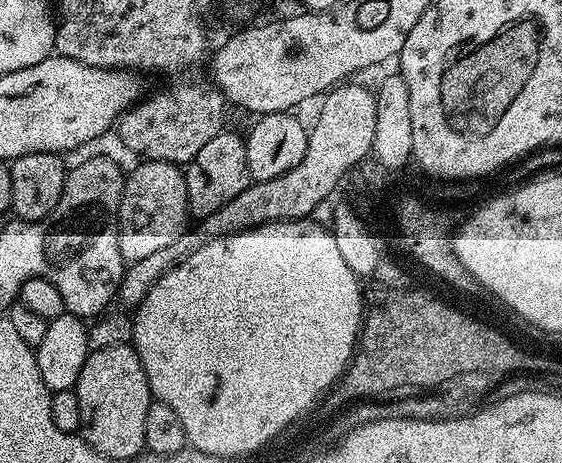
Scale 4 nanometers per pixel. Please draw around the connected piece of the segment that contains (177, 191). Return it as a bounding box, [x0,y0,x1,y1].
[119,160,189,263]

